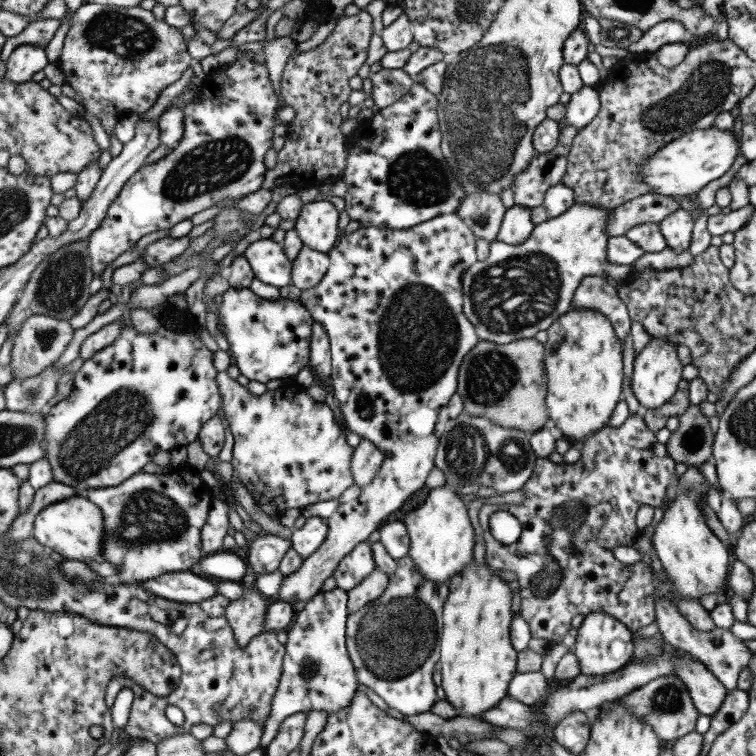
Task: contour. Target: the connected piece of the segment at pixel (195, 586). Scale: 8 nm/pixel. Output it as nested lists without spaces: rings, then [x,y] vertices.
[[[195,570],[169,572],[157,578],[139,582],[141,587],[161,598],[175,602],[199,603],[217,594],[216,579],[199,575]]]

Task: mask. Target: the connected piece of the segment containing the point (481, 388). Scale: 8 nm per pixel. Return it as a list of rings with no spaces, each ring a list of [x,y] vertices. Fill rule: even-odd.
[[[523,338],[508,342],[507,344],[495,344],[485,340],[478,340],[475,346],[463,356],[459,364],[456,379],[456,394],[461,398],[463,413],[486,419],[489,423],[501,428],[517,428],[516,430],[533,435],[540,430],[548,420],[545,403],[546,379],[543,369],[545,358],[543,344],[534,338]]]

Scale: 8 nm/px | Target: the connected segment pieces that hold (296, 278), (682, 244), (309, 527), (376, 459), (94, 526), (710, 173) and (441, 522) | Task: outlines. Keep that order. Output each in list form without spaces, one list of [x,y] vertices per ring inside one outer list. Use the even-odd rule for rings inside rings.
[[[302,245],[291,264],[290,284],[299,290],[305,290],[317,285],[317,281],[327,271],[329,260],[326,253]]]
[[[681,207],[671,211],[665,218],[658,222],[661,235],[665,239],[667,247],[673,249],[675,253],[687,249],[690,241],[690,234],[693,228],[693,218],[689,211]]]
[[[307,518],[303,526],[291,532],[290,546],[302,559],[307,558],[323,542],[327,526],[325,518]]]
[[[361,440],[356,448],[351,449],[350,472],[354,484],[359,488],[367,486],[373,478],[384,458],[375,446],[368,441]]]
[[[82,494],[71,496],[53,504],[49,504],[43,508],[32,523],[32,537],[43,546],[57,552],[64,559],[85,562],[87,559],[101,561],[101,553],[103,553],[103,526],[102,515],[99,508],[89,502]]]
[[[713,125],[699,128],[699,130],[691,130],[647,155],[647,159],[641,161],[640,174],[636,174],[636,178],[653,190],[649,191],[649,194],[661,194],[661,196],[669,196],[673,199],[685,198],[689,194],[697,194],[703,186],[725,174],[731,168],[731,164],[739,151],[739,139],[734,136],[733,130],[722,131]]]
[[[444,485],[431,488],[423,504],[410,511],[402,524],[409,538],[407,555],[427,582],[443,584],[472,560],[473,528],[460,494],[455,493],[452,487]]]

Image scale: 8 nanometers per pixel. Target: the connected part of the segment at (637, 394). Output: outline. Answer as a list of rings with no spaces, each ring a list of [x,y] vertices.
[[[652,337],[651,341],[647,342],[647,345],[634,356],[630,390],[643,410],[659,408],[665,402],[668,402],[677,391],[678,383],[682,380],[682,365],[677,359],[676,345],[665,337]]]

